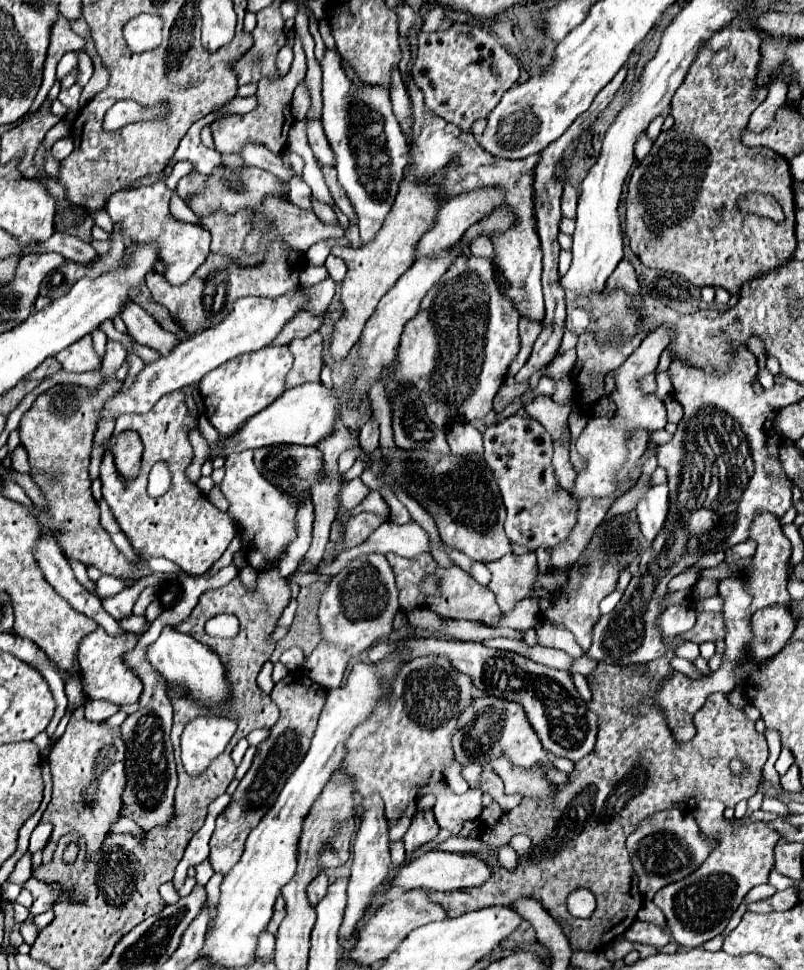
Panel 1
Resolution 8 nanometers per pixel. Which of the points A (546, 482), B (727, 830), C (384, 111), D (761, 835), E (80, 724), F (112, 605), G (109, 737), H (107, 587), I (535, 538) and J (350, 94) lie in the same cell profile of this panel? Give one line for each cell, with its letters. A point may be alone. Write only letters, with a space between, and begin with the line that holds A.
A I
B D
C J
E G
F
H

